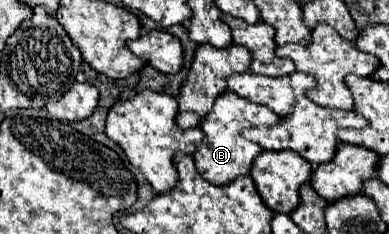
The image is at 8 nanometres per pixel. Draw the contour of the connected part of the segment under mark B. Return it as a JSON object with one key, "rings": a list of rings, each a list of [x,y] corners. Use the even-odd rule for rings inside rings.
{"rings":[[[225,91],[217,97],[213,109],[201,119],[201,129],[205,133],[201,147],[193,153],[195,159],[195,167],[201,173],[203,179],[207,179],[209,183],[215,185],[223,185],[233,181],[239,175],[249,175],[251,171],[251,161],[255,155],[261,153],[261,147],[243,139],[241,137],[241,129],[243,127],[253,127],[253,125],[277,125],[279,115],[273,113],[269,107],[265,105],[257,105],[253,101],[245,101],[245,97],[239,97],[237,93]]]}

